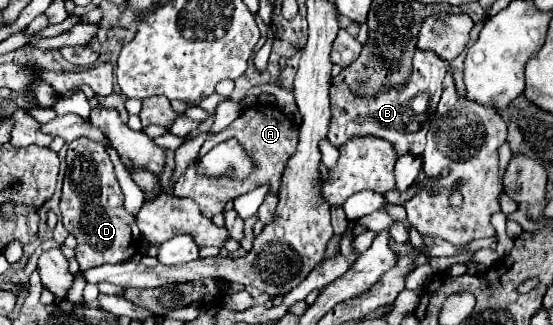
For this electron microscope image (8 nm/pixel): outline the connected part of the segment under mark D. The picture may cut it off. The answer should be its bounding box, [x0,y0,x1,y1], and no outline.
[60,137,140,271]

